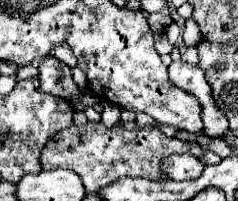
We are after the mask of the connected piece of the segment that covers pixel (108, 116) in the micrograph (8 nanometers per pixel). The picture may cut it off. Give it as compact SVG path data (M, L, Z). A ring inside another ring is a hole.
M109 101L107 103L103 103L103 113L101 113L101 121L107 125L107 127L111 127L111 125L115 125L117 121L119 121L119 113L121 113L121 109L117 107L117 105L111 105Z

